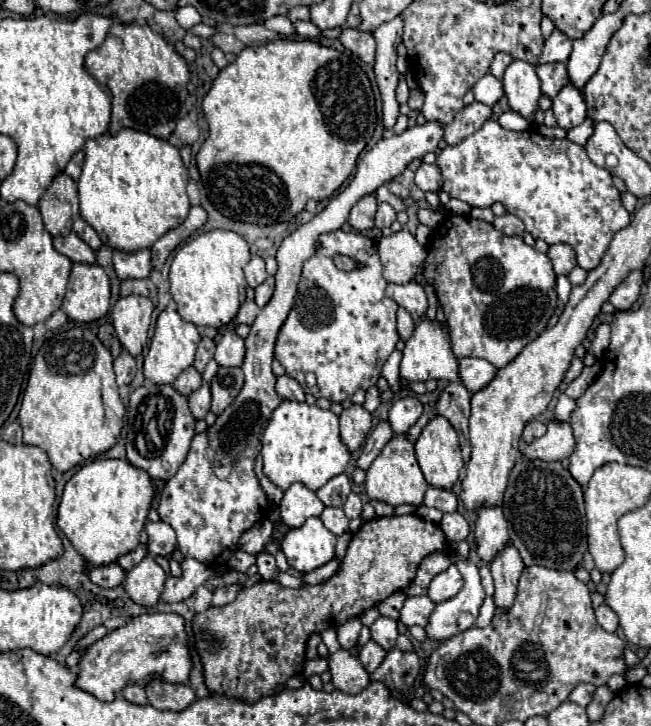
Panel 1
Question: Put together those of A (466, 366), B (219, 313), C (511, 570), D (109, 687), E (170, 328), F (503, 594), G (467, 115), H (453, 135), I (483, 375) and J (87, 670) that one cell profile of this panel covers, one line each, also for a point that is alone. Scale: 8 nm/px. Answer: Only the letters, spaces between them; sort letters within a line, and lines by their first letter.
A I
B
C F
D J
E
G H

